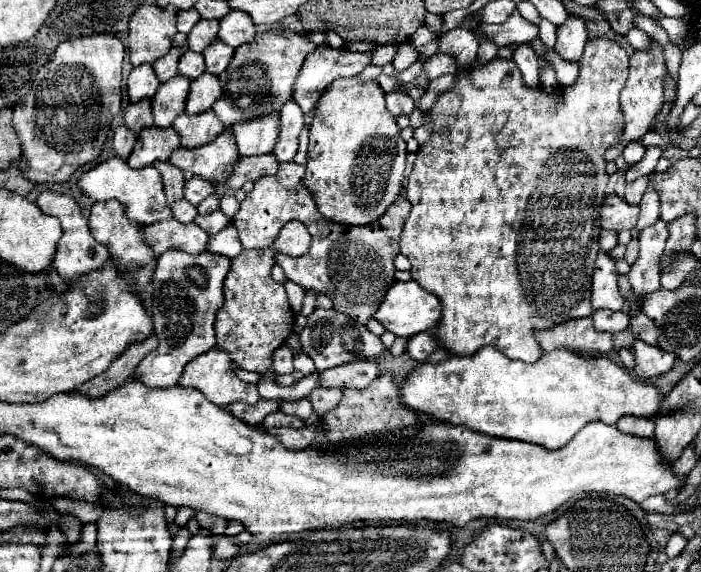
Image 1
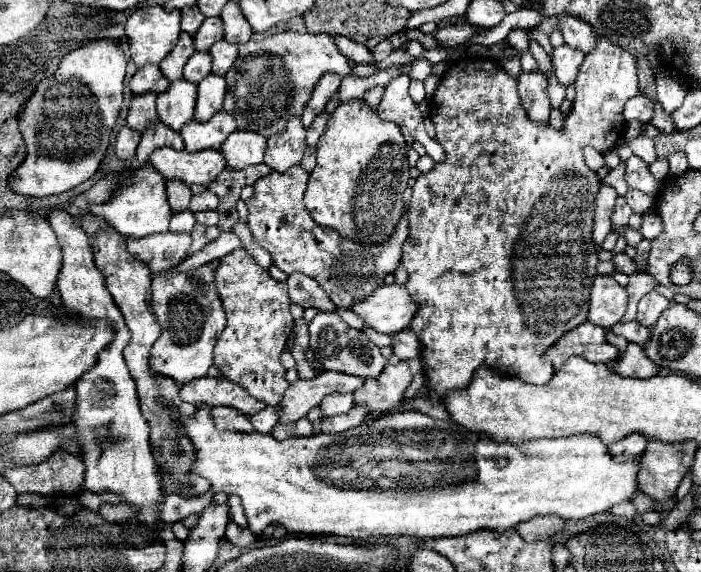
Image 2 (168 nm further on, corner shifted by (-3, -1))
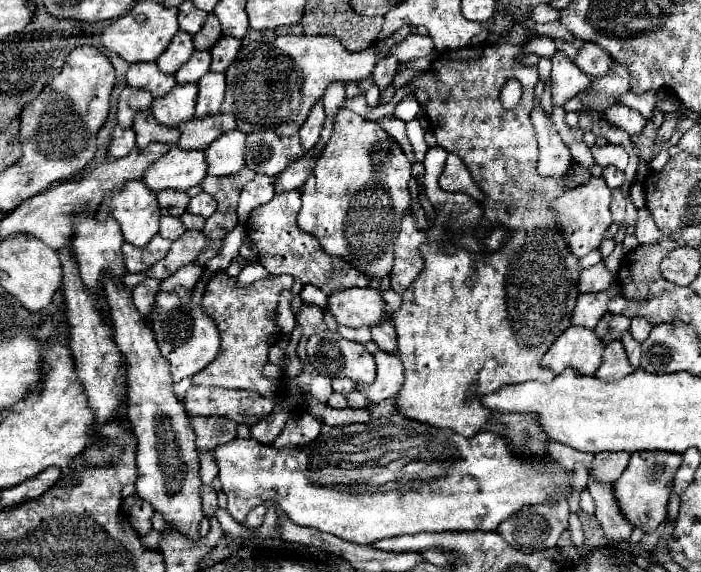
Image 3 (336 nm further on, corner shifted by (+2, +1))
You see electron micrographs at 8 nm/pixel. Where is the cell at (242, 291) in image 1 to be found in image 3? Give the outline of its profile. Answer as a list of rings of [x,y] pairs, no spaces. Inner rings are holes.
[[[269,276],[265,280],[255,280],[249,286],[249,294],[213,294],[213,284],[207,284],[207,292],[213,300],[203,300],[205,310],[215,318],[221,336],[221,348],[217,358],[207,364],[199,374],[193,376],[193,384],[201,386],[221,386],[221,388],[243,388],[261,394],[263,398],[279,398],[279,380],[267,378],[263,374],[267,352],[279,340],[279,328],[275,324],[277,304],[283,290],[291,290],[293,278],[289,276]]]

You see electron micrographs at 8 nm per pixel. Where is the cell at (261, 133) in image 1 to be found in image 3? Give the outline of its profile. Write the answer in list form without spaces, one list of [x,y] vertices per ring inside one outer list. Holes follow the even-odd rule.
[[[233,130],[221,138],[217,138],[217,142],[213,142],[213,146],[209,146],[209,150],[205,150],[207,156],[207,174],[213,176],[229,176],[229,174],[237,174],[237,170],[245,168],[245,132],[241,130]]]

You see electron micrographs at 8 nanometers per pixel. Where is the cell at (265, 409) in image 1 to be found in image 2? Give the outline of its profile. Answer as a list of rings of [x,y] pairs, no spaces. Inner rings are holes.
[[[224,406],[212,408],[210,416],[214,416],[214,424],[218,424],[218,428],[230,428],[234,432],[246,432],[246,434],[254,432],[254,428],[250,424],[250,418],[242,416],[234,408],[224,408]]]

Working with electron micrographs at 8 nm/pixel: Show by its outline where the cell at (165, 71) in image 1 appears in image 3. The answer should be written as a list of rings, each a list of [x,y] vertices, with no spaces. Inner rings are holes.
[[[179,30],[171,44],[167,46],[167,50],[156,61],[159,69],[165,74],[175,74],[177,68],[189,60],[189,56],[193,54],[193,42],[191,42],[191,34]]]

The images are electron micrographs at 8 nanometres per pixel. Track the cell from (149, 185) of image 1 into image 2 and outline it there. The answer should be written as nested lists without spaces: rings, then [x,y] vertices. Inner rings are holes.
[[[146,164],[144,168],[122,176],[120,186],[114,192],[112,200],[106,204],[92,204],[90,212],[106,220],[106,224],[116,228],[116,232],[126,238],[144,238],[156,232],[166,232],[170,224],[170,216],[172,216],[168,200],[166,200],[166,182],[152,168],[152,164]]]

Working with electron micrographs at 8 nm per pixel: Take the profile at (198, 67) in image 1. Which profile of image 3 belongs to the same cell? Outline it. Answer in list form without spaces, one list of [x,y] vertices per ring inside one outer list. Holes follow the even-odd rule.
[[[195,50],[191,54],[191,58],[177,70],[175,78],[179,84],[197,82],[203,74],[209,72],[209,64],[211,64],[211,54],[205,50]]]

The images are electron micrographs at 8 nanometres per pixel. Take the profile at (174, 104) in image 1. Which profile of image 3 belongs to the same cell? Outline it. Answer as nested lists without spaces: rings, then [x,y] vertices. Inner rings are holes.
[[[177,84],[169,94],[153,100],[151,112],[159,124],[177,126],[193,118],[195,100],[197,100],[195,84]]]

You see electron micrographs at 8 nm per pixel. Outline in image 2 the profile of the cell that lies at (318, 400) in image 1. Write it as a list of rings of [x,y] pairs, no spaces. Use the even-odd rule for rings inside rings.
[[[330,394],[326,396],[326,400],[322,400],[320,410],[324,416],[336,416],[348,412],[352,406],[354,406],[352,394]]]

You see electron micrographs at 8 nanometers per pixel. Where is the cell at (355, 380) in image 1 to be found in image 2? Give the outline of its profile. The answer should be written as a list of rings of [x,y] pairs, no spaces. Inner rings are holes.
[[[320,372],[312,380],[296,380],[294,384],[288,386],[286,394],[280,400],[280,414],[278,422],[288,424],[304,418],[310,408],[318,406],[324,396],[340,392],[354,392],[362,386],[362,378],[358,376],[348,376],[340,372]]]

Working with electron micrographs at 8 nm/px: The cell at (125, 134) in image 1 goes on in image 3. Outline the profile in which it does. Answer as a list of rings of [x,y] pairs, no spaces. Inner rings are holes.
[[[115,126],[113,140],[111,140],[111,144],[109,144],[109,154],[111,154],[113,158],[123,158],[123,156],[127,156],[133,148],[135,148],[135,130],[133,130],[133,128]]]

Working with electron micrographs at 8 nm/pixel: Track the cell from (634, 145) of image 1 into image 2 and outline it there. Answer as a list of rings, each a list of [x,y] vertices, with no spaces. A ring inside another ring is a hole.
[[[632,156],[626,160],[626,182],[628,182],[628,188],[636,188],[650,196],[658,196],[660,182],[650,174],[648,164],[642,162],[638,156]]]

